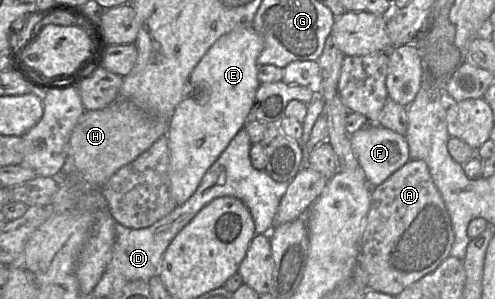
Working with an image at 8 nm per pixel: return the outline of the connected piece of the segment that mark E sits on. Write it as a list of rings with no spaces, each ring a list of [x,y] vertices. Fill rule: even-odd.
[[[252,27],[232,31],[221,36],[191,72],[167,132],[169,190],[176,206],[194,194],[209,167],[245,123],[252,120],[250,110],[260,85],[257,58],[263,46],[262,36]]]

